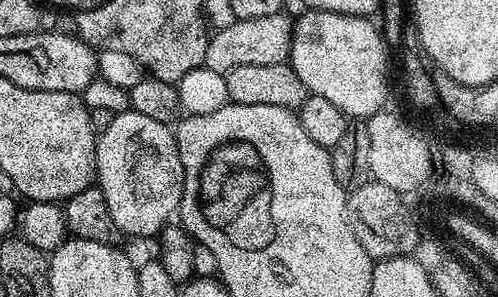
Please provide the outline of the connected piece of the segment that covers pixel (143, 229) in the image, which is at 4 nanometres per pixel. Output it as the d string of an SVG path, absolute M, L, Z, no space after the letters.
M130 108L115 115L110 128L99 131L96 139L96 178L100 191L106 196L106 204L110 204L110 216L114 216L114 224L118 224L121 235L148 239L159 235L179 211L184 191L184 169L178 156L173 127L167 122L150 120L150 116L142 116Z

